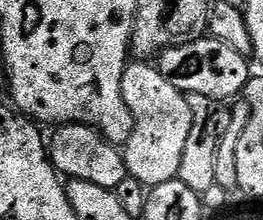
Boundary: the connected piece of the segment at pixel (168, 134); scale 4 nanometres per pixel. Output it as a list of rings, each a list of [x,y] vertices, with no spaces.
[[[129,63],[122,75],[122,99],[134,119],[134,131],[122,147],[128,176],[138,179],[145,187],[161,185],[179,178],[182,150],[192,126],[189,98],[160,74],[152,63]]]

